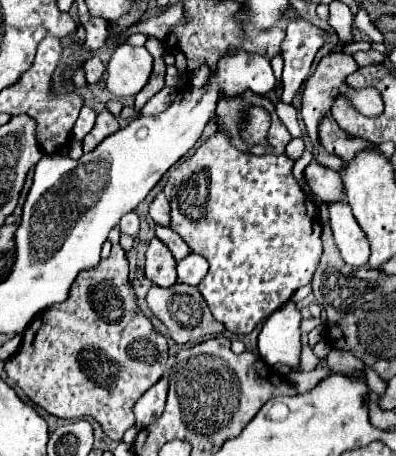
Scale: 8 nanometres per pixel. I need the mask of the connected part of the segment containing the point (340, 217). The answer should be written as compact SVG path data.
M328 203L330 209L330 225L334 243L342 255L342 259L352 265L360 267L370 257L370 247L364 231L356 223L348 203Z

